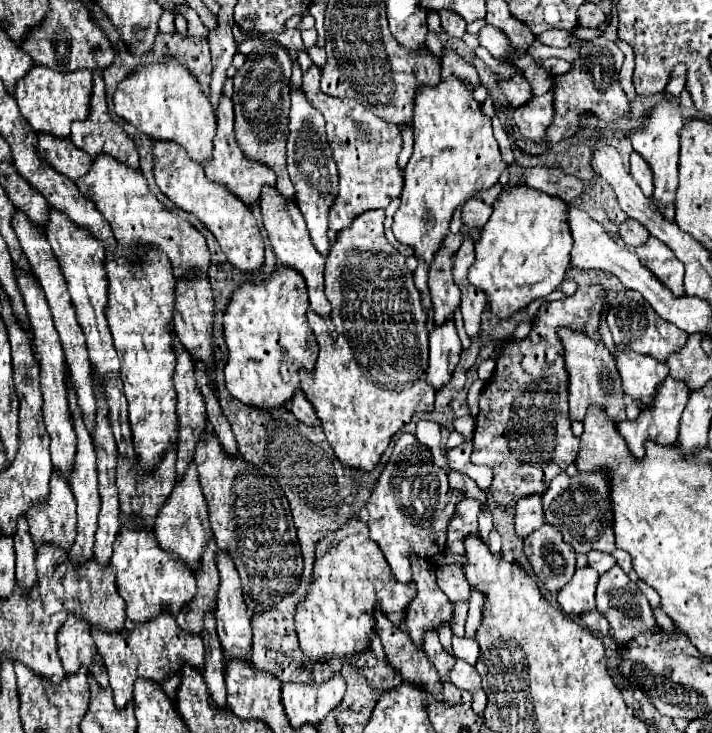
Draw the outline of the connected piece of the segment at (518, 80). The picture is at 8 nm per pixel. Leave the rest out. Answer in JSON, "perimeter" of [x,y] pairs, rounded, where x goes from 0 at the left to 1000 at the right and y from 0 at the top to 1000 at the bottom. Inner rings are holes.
{"perimeter":[[[725,104],[725,106],[719,106],[716,112],[702,112],[702,120],[708,123],[713,139],[716,139],[722,147],[739,142],[739,139],[747,134],[744,115],[742,115],[742,109],[733,106],[733,104]]]}

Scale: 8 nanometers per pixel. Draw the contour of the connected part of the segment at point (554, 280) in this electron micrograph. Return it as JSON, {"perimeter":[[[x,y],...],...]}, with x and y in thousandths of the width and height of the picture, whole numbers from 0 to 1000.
{"perimeter":[[[725,251],[702,262],[691,278],[691,295],[680,306],[674,325],[669,330],[669,355],[657,368],[657,382],[663,390],[685,398],[685,415],[699,434],[716,434],[730,420],[742,417],[753,407],[770,404],[792,382],[792,371],[801,363],[803,317],[798,306],[798,276],[784,267],[772,267],[761,259]]]}

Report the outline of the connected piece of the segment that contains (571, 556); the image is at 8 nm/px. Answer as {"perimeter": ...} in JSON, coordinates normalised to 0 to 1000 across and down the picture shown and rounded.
{"perimeter":[[[761,715],[736,734],[736,756],[758,794],[775,810],[801,794],[809,775],[809,753],[775,715]]]}

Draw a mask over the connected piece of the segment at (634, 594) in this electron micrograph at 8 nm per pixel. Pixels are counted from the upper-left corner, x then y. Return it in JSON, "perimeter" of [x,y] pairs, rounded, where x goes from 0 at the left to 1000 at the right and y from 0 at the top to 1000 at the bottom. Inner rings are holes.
{"perimeter":[[[862,772],[862,775],[857,775],[857,780],[848,780],[843,786],[840,802],[837,802],[837,832],[857,849],[857,854],[862,859],[862,870],[871,881],[879,879],[882,873],[888,873],[893,865],[921,857],[921,846],[916,840],[916,829],[913,829],[910,819],[899,810],[893,797],[882,789],[879,780],[874,780],[871,772]]]}

